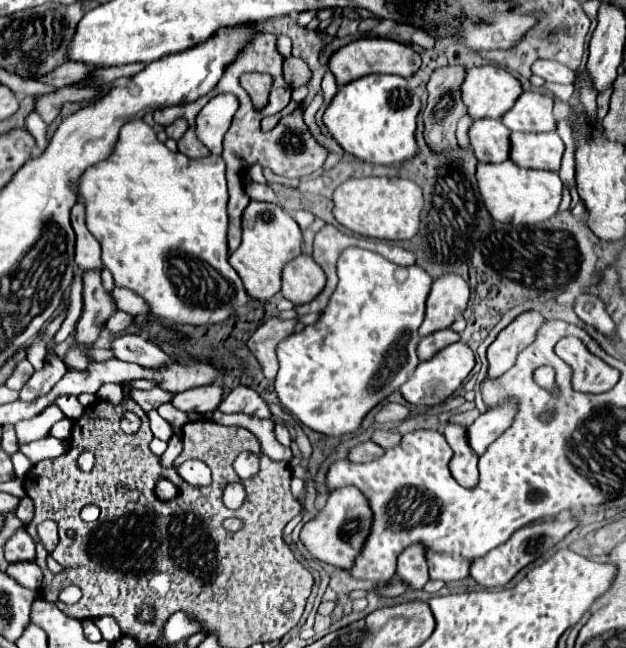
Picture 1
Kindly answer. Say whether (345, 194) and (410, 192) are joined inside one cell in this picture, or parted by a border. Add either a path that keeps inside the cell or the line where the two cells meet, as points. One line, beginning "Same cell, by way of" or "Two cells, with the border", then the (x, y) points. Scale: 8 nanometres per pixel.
Same cell, by way of (377, 199)

